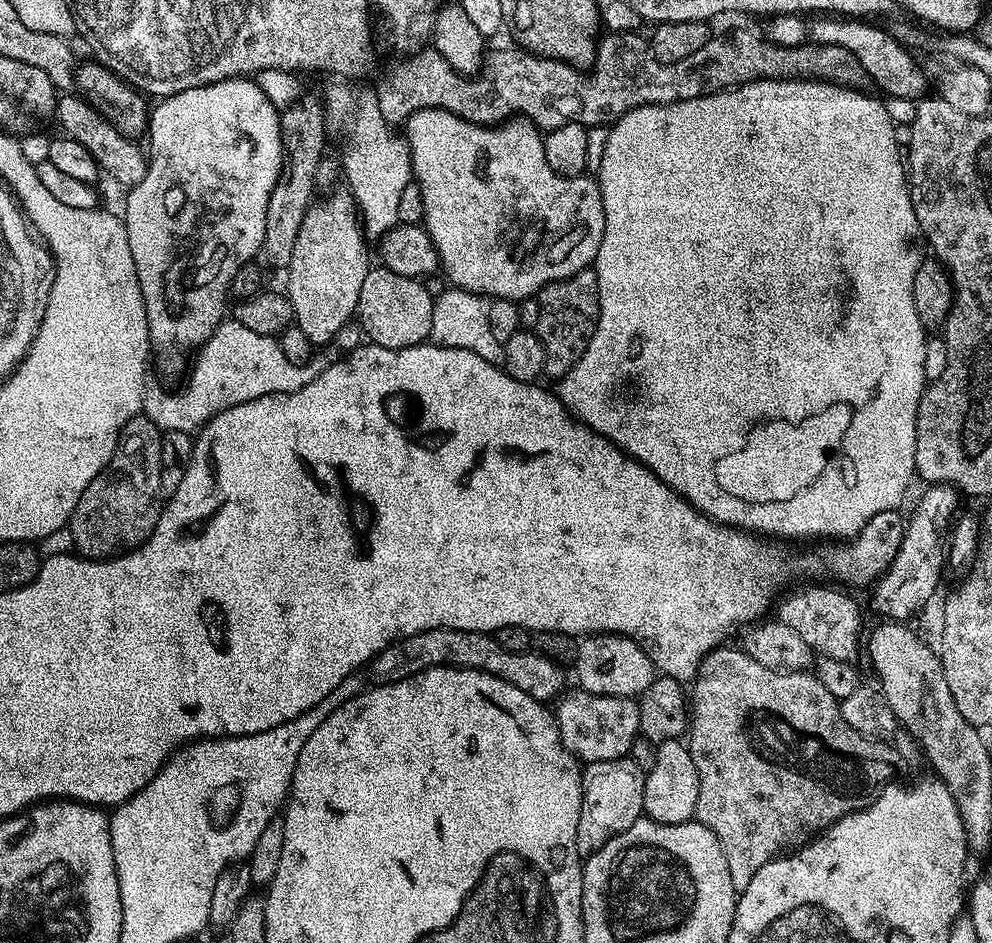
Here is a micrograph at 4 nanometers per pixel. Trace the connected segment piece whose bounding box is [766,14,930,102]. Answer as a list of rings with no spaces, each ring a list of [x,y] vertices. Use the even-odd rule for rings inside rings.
[[[776,14],[769,20],[772,21],[768,24],[766,38],[778,46],[813,43],[842,46],[842,50],[850,50],[850,54],[862,62],[862,70],[866,70],[869,81],[873,85],[876,83],[884,91],[885,97],[906,98],[916,102],[925,95],[924,87],[929,87],[930,81],[922,64],[911,56],[913,53],[887,27],[875,28],[872,25],[875,23],[864,18],[837,18],[832,14],[816,14],[811,19],[804,14]]]

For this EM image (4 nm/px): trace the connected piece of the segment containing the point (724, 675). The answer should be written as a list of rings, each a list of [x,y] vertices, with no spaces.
[[[721,646],[713,650],[694,674],[696,689],[690,692],[690,727],[686,733],[686,743],[690,754],[694,758],[694,766],[698,770],[698,806],[695,819],[707,826],[716,835],[722,850],[726,854],[726,866],[730,870],[730,880],[734,882],[737,894],[744,892],[750,886],[750,878],[766,866],[766,862],[776,859],[777,856],[804,847],[809,840],[820,835],[825,828],[829,828],[838,818],[851,812],[857,812],[872,803],[880,794],[885,784],[893,783],[896,772],[896,763],[900,756],[891,747],[891,743],[883,740],[873,740],[871,736],[864,736],[840,713],[840,701],[818,682],[818,678],[811,671],[785,672],[778,668],[767,668],[762,662],[754,662],[739,647]]]

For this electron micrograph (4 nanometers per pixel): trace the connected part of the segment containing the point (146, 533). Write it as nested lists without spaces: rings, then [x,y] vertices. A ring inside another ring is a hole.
[[[143,414],[130,418],[120,431],[120,442],[110,462],[96,475],[94,482],[86,486],[82,498],[78,498],[78,506],[74,506],[74,514],[70,521],[75,551],[89,560],[113,560],[126,552],[133,552],[152,535],[154,526],[160,517],[162,507],[162,478],[160,463],[162,462],[162,431]]]

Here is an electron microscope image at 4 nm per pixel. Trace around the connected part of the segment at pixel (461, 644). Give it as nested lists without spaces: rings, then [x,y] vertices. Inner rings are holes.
[[[435,628],[407,636],[394,644],[389,644],[370,661],[373,681],[376,684],[402,682],[402,678],[410,678],[419,672],[431,668],[473,668],[486,674],[494,674],[510,686],[518,686],[530,698],[541,702],[552,702],[565,691],[564,672],[561,665],[550,658],[540,655],[535,650],[527,652],[511,652],[503,648],[495,635],[486,632],[463,632],[453,628]]]

